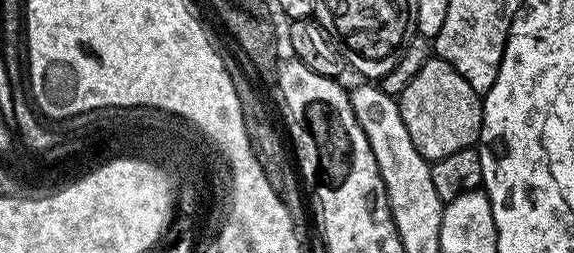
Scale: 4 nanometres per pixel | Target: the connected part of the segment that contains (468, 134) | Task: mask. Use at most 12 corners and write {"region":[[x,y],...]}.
{"region":[[427,59],[400,117],[428,161],[477,144],[482,99],[443,59]]}

